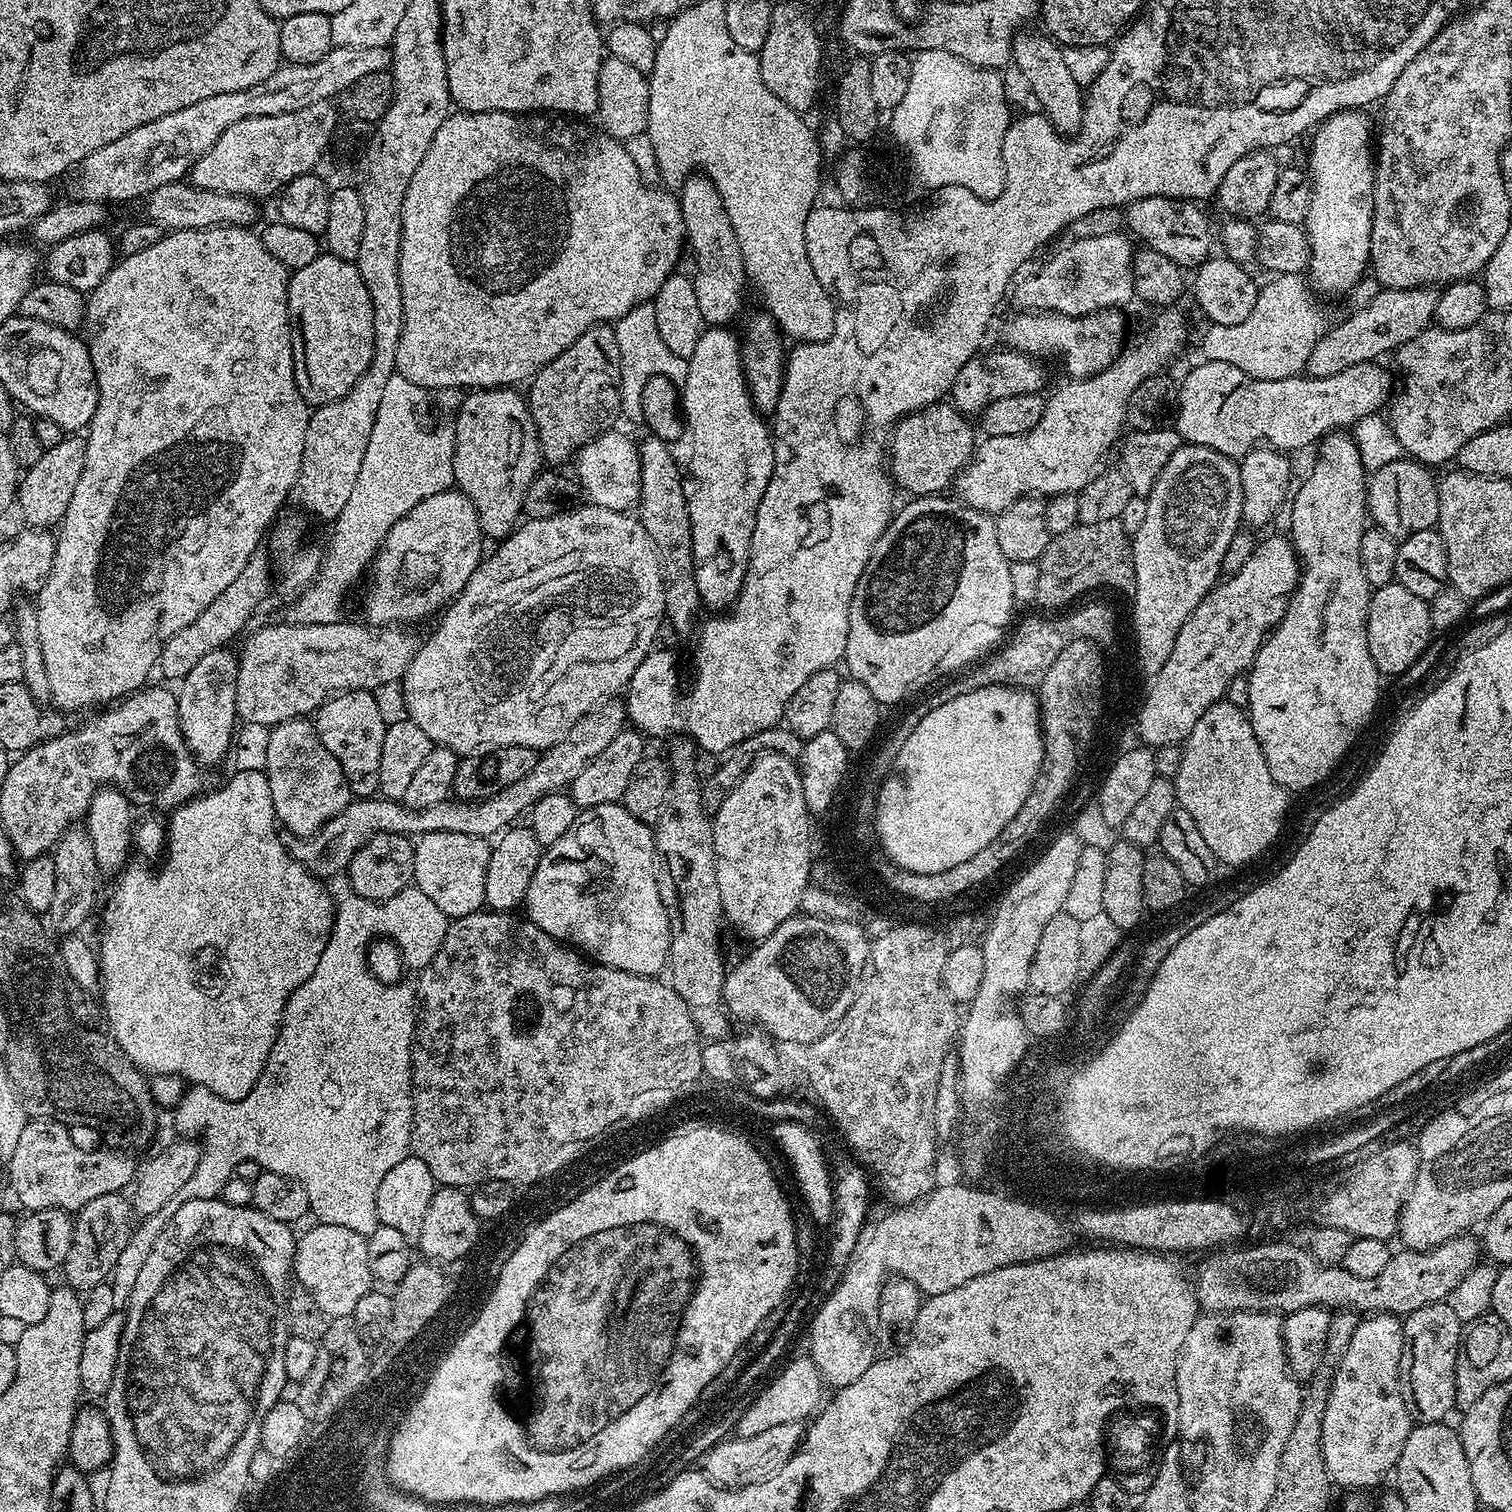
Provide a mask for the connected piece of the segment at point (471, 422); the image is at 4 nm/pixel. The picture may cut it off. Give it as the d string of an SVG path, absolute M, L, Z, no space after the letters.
M515 387L478 388L467 393L468 396L460 404L454 419L456 433L456 469L454 470L455 487L470 502L474 502L474 510L478 514L480 531L485 537L499 542L505 536L512 535L524 511L526 490L533 487L534 481L542 468L540 443L532 415L528 409L528 401L520 396Z

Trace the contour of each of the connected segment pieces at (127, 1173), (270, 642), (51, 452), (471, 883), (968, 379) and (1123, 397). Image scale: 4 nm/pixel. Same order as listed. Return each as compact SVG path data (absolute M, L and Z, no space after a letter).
M32 1118L27 1121L24 1131L19 1135L18 1146L14 1154L6 1161L8 1180L12 1183L12 1192L18 1203L28 1212L61 1208L63 1212L75 1214L86 1206L86 1202L94 1202L94 1198L102 1198L102 1194L123 1193L133 1183L138 1171L138 1164L131 1160L131 1155L120 1150L103 1150L91 1152L88 1148L79 1148L65 1125L54 1120Z
M342 618L338 622L329 624L268 624L265 628L260 628L244 644L244 649L239 649L238 659L240 669L238 670L238 682L234 685L236 694L236 714L243 723L262 723L267 726L281 724L287 720L299 720L308 718L315 713L317 708L331 700L333 696L342 692L370 692L375 693L376 688L384 688L387 684L403 681L406 670L414 658L417 648L422 643L421 637L416 637L412 630L404 626L369 626L367 623L347 624L347 619Z
M65 435L58 446L45 448L42 458L23 473L18 484L18 508L20 504L25 525L51 529L63 520L66 506L70 506L70 498L74 498L74 489L78 487L78 478L82 478L82 466L86 466L87 445L83 435Z
M430 832L415 841L414 847L416 853L414 854L414 862L416 863L416 875L414 877L415 887L422 890L422 894L426 894L426 898L430 898L430 902L434 902L434 906L438 906L438 910L442 910L442 914L446 914L450 918L457 916L465 916L466 914L474 914L481 911L485 907L484 895L486 894L486 870L490 862L490 854L492 849L489 841L482 836L471 836L470 834L454 834L452 832Z
M985 351L970 358L970 362L966 362L962 370L958 370L958 378L954 378L950 393L950 403L957 411L979 414L986 410L986 406L990 406L990 402L998 402L998 398L1011 398L1014 394L1034 394L1043 389L1044 368L1037 357L1028 356L1025 352L1003 351Z
M1172 306L1157 311L1160 313L1145 326L1144 333L1133 340L1131 337L1127 347L1106 370L1093 376L1069 379L1069 384L1062 385L1052 397L1049 395L1044 406L1042 422L1038 422L1034 430L1026 434L1014 434L1014 438L989 436L981 439L975 445L971 459L955 476L955 495L960 503L979 512L999 514L1006 510L1006 506L1010 506L1015 500L1021 500L1024 496L1047 498L1056 496L1059 492L1079 493L1097 471L1096 463L1111 450L1112 443L1114 448L1121 439L1126 428L1130 394L1134 394L1136 387L1146 382L1146 378L1163 373L1167 369L1164 367L1183 350L1184 343L1188 340L1188 324L1184 321L1183 314L1176 311L1180 310Z

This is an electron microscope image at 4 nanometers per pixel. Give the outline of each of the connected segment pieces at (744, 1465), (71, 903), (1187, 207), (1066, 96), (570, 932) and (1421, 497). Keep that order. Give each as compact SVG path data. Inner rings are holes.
M782 1422L779 1426L770 1426L758 1434L733 1435L731 1438L721 1440L704 1456L702 1472L713 1484L722 1488L754 1486L758 1482L769 1480L774 1473L780 1472L782 1466L786 1466L789 1458L795 1452L799 1452L801 1447L801 1422Z
M69 826L59 833L60 841L56 844L56 849L50 852L54 862L54 875L56 880L56 889L54 889L54 902L50 902L50 910L46 914L47 919L52 919L51 927L57 928L60 934L76 934L81 931L80 927L92 916L92 911L97 911L98 900L96 904L96 876L101 875L100 868L96 865L94 858L94 842L90 842L90 834L87 827Z
M1165 196L1142 198L1123 209L1124 228L1133 237L1141 236L1143 243L1154 246L1158 254L1166 254L1178 267L1195 270L1214 252L1214 228L1208 225L1208 216L1200 208L1203 207L1199 203L1190 200L1171 200Z
M1022 30L1012 40L1013 65L1032 88L1032 92L1040 104L1039 108L1048 121L1054 125L1061 135L1072 136L1079 131L1084 113L1084 90L1079 86L1077 78L1070 70L1061 45L1050 36Z
M623 803L603 804L593 808L583 809L577 815L574 826L558 838L558 842L547 845L543 849L538 870L534 870L534 878L530 878L530 886L526 890L526 898L523 907L526 911L527 919L534 921L546 934L550 934L556 940L579 950L585 957L591 958L597 964L605 964L614 970L628 970L630 974L639 976L659 977L660 971L663 973L668 966L668 951L670 950L670 922L666 914L666 906L662 906L662 898L658 894L658 882L656 881L656 838L653 829L644 824L634 816Z
M1403 458L1373 471L1366 484L1366 512L1371 523L1390 534L1397 542L1418 530L1436 528L1440 519L1438 480L1425 465Z

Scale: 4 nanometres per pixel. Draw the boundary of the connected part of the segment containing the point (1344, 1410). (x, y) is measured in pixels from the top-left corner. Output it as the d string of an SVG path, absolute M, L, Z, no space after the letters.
M1372 1314L1361 1319L1358 1330L1354 1330L1354 1338L1350 1338L1350 1346L1346 1346L1346 1354L1342 1354L1342 1362L1332 1375L1330 1398L1326 1402L1326 1410L1322 1418L1322 1458L1326 1462L1328 1479L1337 1489L1368 1490L1384 1479L1389 1479L1395 1469L1398 1458L1402 1454L1402 1446L1406 1446L1406 1438L1412 1432L1414 1421L1406 1410L1406 1402L1400 1389L1400 1359L1404 1345L1404 1325L1401 1317L1391 1314Z

